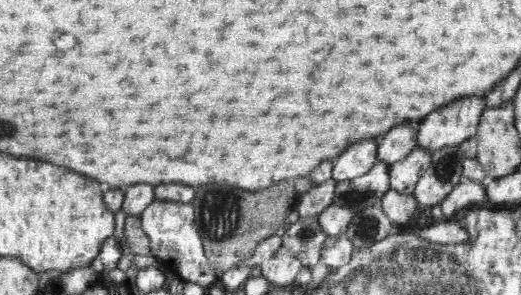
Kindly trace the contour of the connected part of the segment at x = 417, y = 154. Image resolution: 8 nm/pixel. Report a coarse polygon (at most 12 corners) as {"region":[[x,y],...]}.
{"region":[[415,148],[388,166],[389,190],[412,195],[431,155]]}

